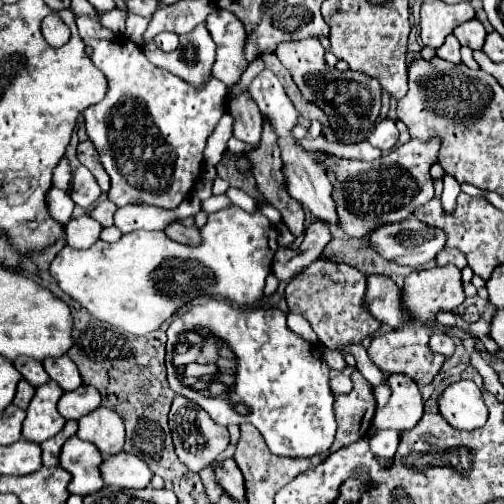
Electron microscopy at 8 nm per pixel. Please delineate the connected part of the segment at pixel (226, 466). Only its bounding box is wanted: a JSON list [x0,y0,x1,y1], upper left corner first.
[213,458,245,500]

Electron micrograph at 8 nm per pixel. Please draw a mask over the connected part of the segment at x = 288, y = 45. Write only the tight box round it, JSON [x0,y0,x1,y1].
[275,38,381,142]

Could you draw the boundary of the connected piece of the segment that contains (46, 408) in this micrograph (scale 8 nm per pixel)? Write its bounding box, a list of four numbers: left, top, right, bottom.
[23,380,65,444]

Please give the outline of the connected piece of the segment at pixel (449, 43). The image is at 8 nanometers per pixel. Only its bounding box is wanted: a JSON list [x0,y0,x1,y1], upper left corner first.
[437,34,461,64]

